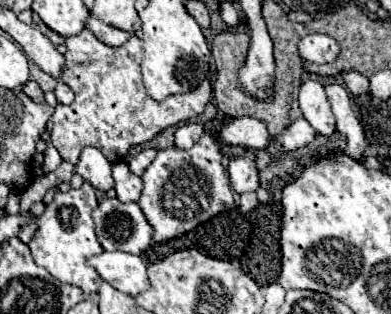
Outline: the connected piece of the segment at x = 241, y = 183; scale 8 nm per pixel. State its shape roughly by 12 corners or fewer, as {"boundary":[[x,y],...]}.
{"boundary":[[255,151],[233,157],[227,171],[237,193],[261,185]]}

